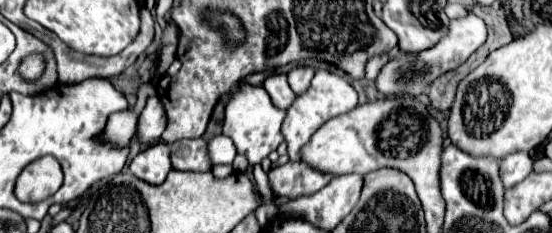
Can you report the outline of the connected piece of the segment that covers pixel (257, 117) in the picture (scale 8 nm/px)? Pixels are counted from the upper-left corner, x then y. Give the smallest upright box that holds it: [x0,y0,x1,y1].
[223,81,285,165]

